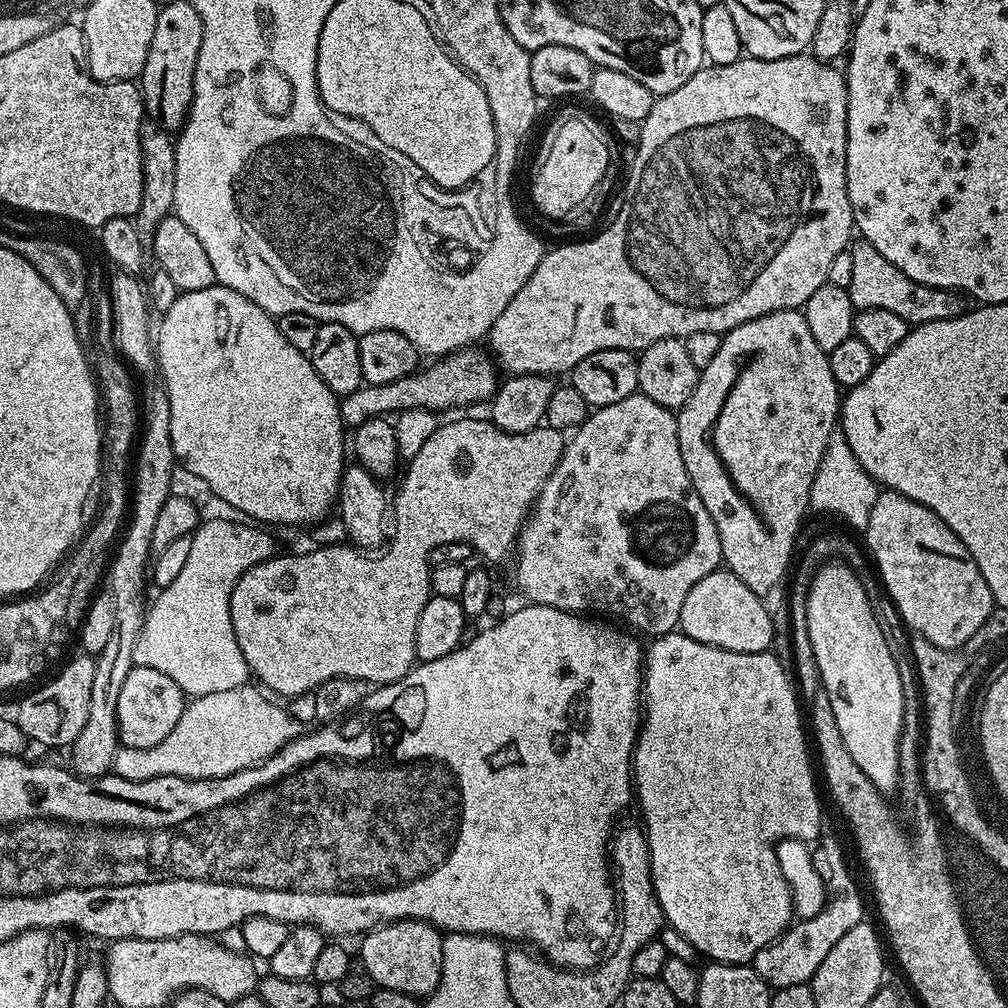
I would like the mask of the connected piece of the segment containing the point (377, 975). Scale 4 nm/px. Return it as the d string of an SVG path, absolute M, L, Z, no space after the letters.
M396 920L393 924L373 928L359 941L358 959L379 987L427 998L436 991L442 978L443 941L441 929L433 924L424 920Z

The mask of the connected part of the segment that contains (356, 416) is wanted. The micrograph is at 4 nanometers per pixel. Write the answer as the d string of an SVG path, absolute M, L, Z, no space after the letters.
M476 346L461 348L449 356L433 359L429 368L421 367L398 382L364 384L358 390L354 390L354 394L339 397L340 417L345 429L355 430L371 417L387 417L389 414L404 412L408 408L426 408L440 414L443 413L443 408L464 408L467 404L491 401L498 387L498 368L487 351L479 352L478 349Z

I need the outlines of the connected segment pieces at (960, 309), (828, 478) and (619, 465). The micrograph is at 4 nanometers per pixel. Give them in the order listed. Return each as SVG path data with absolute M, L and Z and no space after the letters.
M857 239L851 245L850 251L852 268L850 286L847 289L853 308L857 310L870 310L871 308L890 310L893 314L898 314L898 318L902 318L910 326L953 320L969 311L970 304L965 293L958 292L954 288L935 288L914 282L914 278L902 274L902 270L898 270L898 266L894 266L889 260L882 258L882 254L878 254L878 250L874 250L874 246L870 246L868 240Z
M833 434L826 446L826 454L822 454L818 474L814 474L814 482L808 499L811 511L816 514L829 512L829 517L837 516L838 519L845 520L849 525L844 524L849 529L864 530L868 527L870 510L874 510L874 502L879 498L880 493L881 489L877 481L873 480L870 474L866 474L866 470L862 470L858 458L854 458L854 450L850 450L843 435Z
M639 394L622 398L622 402L614 402L614 406L595 409L588 419L571 433L570 439L564 445L564 453L558 466L546 478L534 507L524 521L524 527L520 529L514 549L515 560L516 584L533 604L545 604L551 608L558 608L561 612L573 614L587 613L587 608L592 614L605 612L608 616L617 616L621 620L621 625L629 624L624 626L633 633L645 632L648 638L665 636L667 632L677 631L686 594L690 594L690 590L694 590L694 586L702 582L702 578L721 567L722 557L718 530L706 506L702 506L702 498L698 498L690 482L690 474L686 474L686 466L682 462L682 450L678 446L678 426L673 409L658 406L658 402L650 402L650 398Z

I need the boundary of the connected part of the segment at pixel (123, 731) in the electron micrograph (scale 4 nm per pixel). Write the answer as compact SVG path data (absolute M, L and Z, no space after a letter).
M133 666L130 674L126 674L126 682L122 682L122 691L118 693L118 734L120 735L120 744L126 748L158 746L174 730L174 726L178 724L185 705L184 691L176 685L174 678L166 678L166 674L158 674L158 670Z

